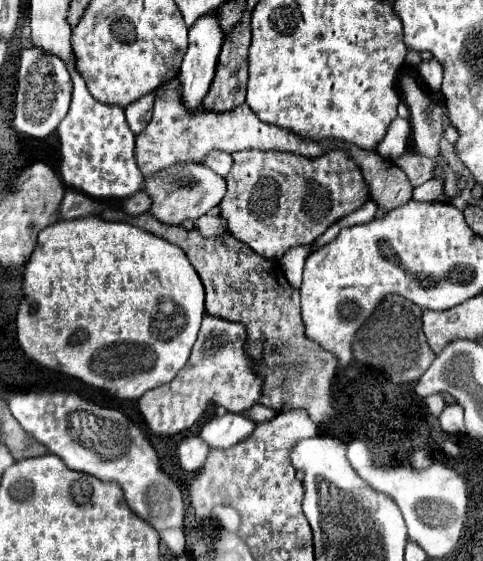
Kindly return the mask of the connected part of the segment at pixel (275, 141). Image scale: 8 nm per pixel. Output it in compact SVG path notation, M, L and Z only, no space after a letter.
M178 80L166 84L156 90L154 116L150 124L136 136L136 164L144 176L154 176L160 170L174 164L202 164L204 158L212 150L222 152L238 152L238 150L276 150L276 152L292 152L302 156L320 156L330 148L316 148L316 144L304 144L304 140L296 140L292 132L284 132L284 128L268 128L250 108L242 104L224 114L212 112L188 112L178 98Z

